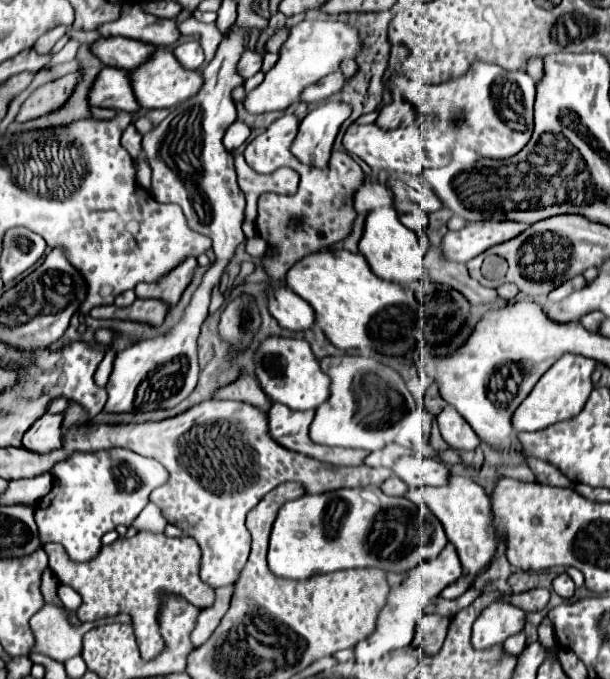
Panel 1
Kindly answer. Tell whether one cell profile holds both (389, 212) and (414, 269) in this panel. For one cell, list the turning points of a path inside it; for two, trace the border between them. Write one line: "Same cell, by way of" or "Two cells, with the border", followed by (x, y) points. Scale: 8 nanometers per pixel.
Same cell, by way of (404, 246)

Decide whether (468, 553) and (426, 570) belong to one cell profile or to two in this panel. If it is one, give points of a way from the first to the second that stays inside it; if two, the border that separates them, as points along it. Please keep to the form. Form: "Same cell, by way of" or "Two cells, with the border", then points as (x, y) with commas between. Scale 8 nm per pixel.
Two cells, with the border (439, 595), (445, 587), (456, 583), (463, 574), (463, 566), (456, 547), (451, 542), (448, 542)

